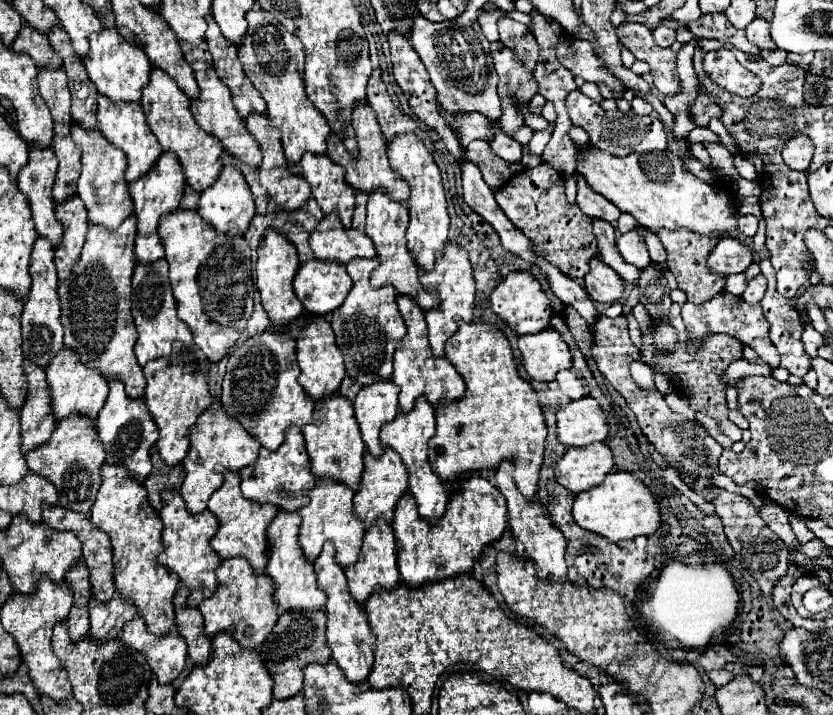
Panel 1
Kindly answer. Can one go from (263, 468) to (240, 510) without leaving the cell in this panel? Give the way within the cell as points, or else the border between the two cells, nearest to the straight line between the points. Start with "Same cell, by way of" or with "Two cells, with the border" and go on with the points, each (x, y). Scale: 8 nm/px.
Two cells, with the border (240, 473), (240, 487), (242, 490), (242, 497), (245, 497), (248, 501), (253, 501), (254, 503), (258, 504), (275, 505), (277, 506), (278, 511)

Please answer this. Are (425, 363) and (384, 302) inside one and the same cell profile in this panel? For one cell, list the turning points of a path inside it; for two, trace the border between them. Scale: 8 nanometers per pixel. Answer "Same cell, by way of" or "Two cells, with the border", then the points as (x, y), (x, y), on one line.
Two cells, with the border (390, 380), (394, 370), (394, 353), (397, 342), (400, 342), (406, 334), (406, 324), (401, 311), (398, 309), (396, 293)

